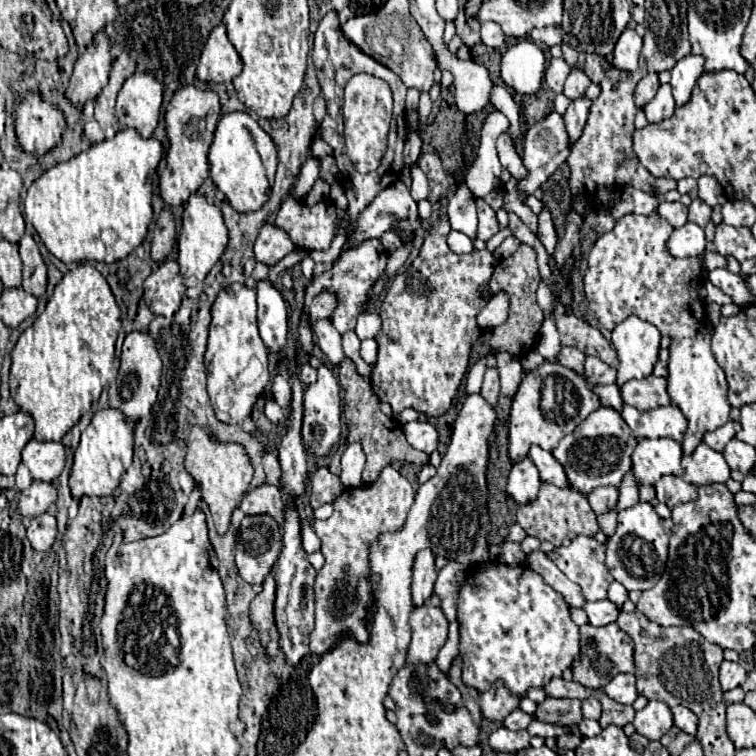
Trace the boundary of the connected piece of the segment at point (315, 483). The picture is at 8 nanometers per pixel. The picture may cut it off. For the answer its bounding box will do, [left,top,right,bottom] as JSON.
[311,467,343,507]

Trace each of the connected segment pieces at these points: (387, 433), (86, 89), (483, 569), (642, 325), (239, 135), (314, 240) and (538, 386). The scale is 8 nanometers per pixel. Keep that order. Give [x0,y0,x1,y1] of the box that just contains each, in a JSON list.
[[339,359,429,483],[67,29,113,107],[457,563,579,695],[611,317,661,387],[209,111,277,213],[291,203,337,251],[509,363,599,463]]

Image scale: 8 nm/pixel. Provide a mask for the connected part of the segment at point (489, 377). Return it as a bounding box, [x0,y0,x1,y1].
[481,367,499,405]

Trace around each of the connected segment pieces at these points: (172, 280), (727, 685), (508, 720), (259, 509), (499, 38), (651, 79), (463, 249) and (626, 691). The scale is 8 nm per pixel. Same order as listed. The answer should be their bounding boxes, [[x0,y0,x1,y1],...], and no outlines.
[[143,261,187,317],[719,661,745,691],[503,709,533,731],[239,485,285,525],[481,21,505,49],[635,73,659,107],[447,231,475,253],[605,673,637,705]]

